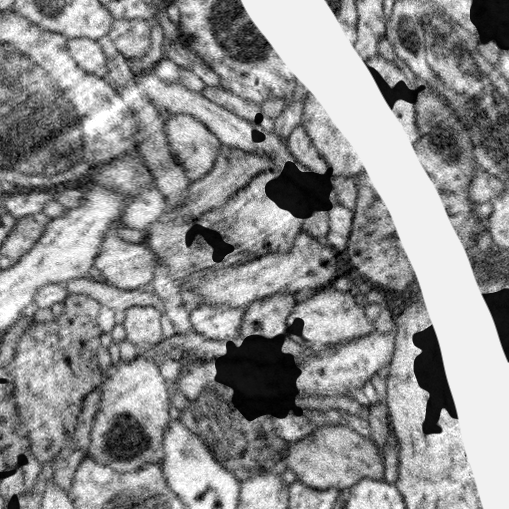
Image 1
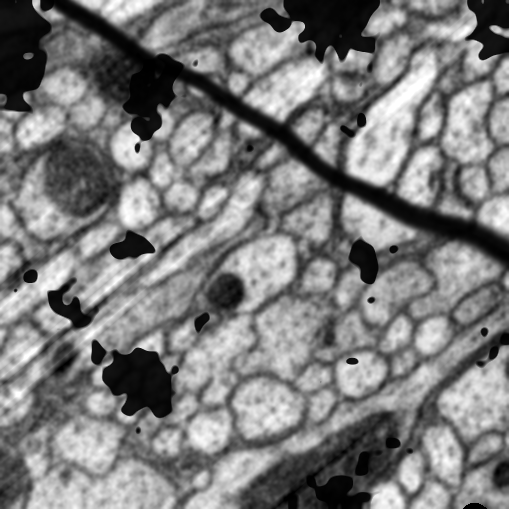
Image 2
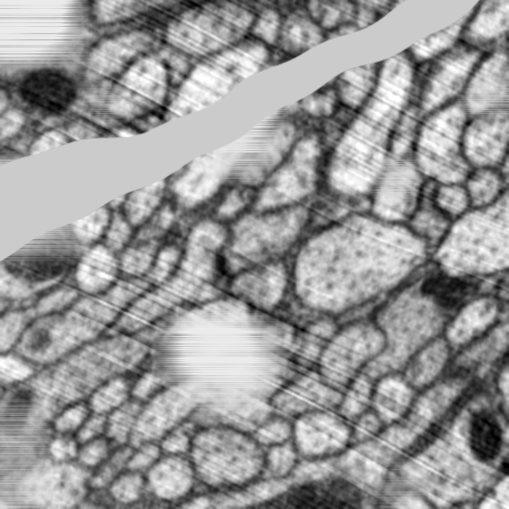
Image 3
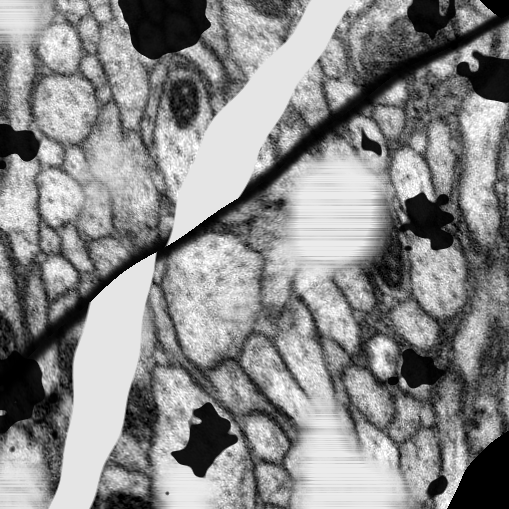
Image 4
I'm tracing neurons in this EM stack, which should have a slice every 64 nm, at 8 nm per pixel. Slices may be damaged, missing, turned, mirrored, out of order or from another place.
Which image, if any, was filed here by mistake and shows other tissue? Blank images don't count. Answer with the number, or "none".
1

